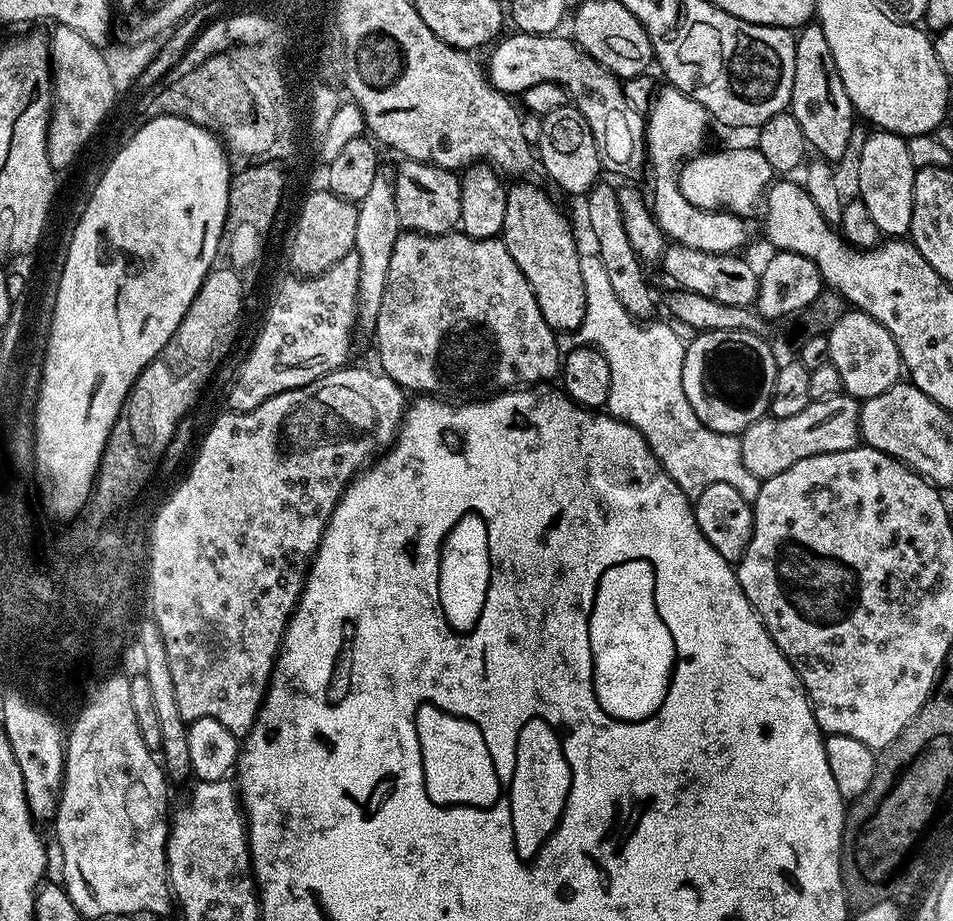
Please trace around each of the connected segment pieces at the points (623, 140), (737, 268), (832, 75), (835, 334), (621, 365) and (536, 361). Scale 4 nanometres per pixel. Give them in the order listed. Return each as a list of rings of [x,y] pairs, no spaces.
[[[519,30],[513,33],[513,36],[505,35],[495,41],[486,63],[488,81],[505,94],[522,94],[538,82],[554,82],[562,86],[582,118],[586,118],[590,130],[596,133],[607,159],[609,156],[612,160],[629,160],[632,164],[643,165],[646,160],[646,120],[623,96],[618,77],[567,35],[535,36]]]
[[[672,242],[664,249],[662,268],[672,275],[673,282],[683,291],[714,298],[714,302],[724,302],[726,306],[747,308],[755,305],[756,295],[760,293],[757,269],[752,269],[740,254],[707,252]]]
[[[809,22],[799,29],[795,33],[796,37],[796,57],[794,58],[794,90],[792,91],[792,102],[790,105],[790,111],[794,118],[798,118],[798,126],[802,126],[802,134],[807,138],[809,145],[813,149],[817,148],[819,155],[824,160],[829,162],[837,162],[848,152],[848,143],[852,140],[852,120],[854,121],[854,109],[850,98],[846,94],[846,86],[842,86],[842,78],[838,74],[838,66],[834,66],[834,54],[830,54],[830,46],[826,42],[826,34],[822,34],[819,23]]]
[[[849,310],[828,331],[828,359],[842,378],[844,392],[855,400],[865,401],[890,390],[890,386],[901,383],[902,365],[900,351],[886,326],[870,314]]]
[[[599,256],[581,259],[582,282],[586,282],[586,318],[582,318],[582,326],[574,333],[575,343],[580,346],[595,346],[610,362],[610,394],[606,405],[607,411],[617,420],[634,426],[646,438],[650,450],[658,458],[658,462],[674,478],[674,482],[690,498],[698,497],[706,486],[714,486],[718,482],[726,482],[726,486],[734,486],[742,498],[754,502],[758,498],[758,490],[762,483],[742,462],[742,446],[740,436],[730,432],[710,430],[694,414],[694,406],[690,406],[690,398],[686,398],[686,390],[682,390],[682,362],[686,347],[685,337],[680,337],[668,324],[657,322],[641,322],[633,318],[618,302],[614,289],[602,270]]]
[[[462,230],[444,232],[440,236],[427,236],[421,232],[401,231],[398,242],[394,242],[394,254],[390,254],[390,274],[386,294],[382,294],[382,310],[378,310],[378,322],[374,333],[376,352],[380,355],[379,367],[383,375],[389,376],[395,384],[412,394],[427,394],[437,398],[451,398],[456,402],[468,402],[473,398],[487,398],[497,392],[506,392],[509,388],[531,386],[551,381],[552,375],[562,368],[562,347],[557,333],[542,318],[542,310],[538,310],[538,302],[534,302],[534,290],[530,290],[530,282],[526,282],[526,274],[518,270],[518,262],[510,258],[510,250],[506,250],[503,239],[483,240],[467,236]]]

